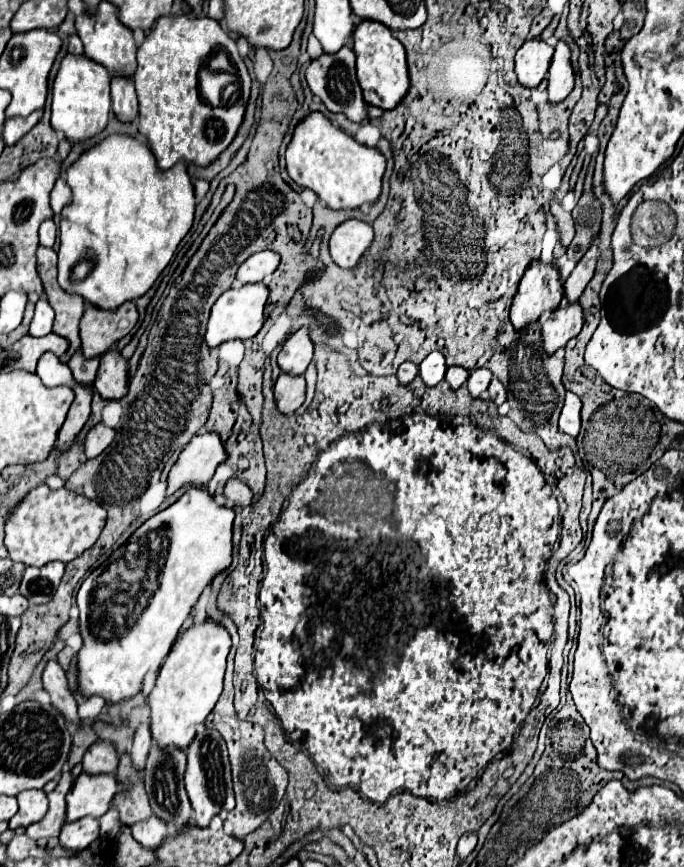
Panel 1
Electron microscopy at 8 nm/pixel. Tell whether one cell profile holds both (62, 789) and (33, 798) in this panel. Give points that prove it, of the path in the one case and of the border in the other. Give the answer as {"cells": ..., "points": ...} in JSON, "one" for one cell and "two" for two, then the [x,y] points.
{"cells":"two","points":[[26,828],[32,825],[32,823],[37,823],[38,821],[41,821],[44,818],[44,815],[48,812],[49,799],[47,798],[47,792]]}

